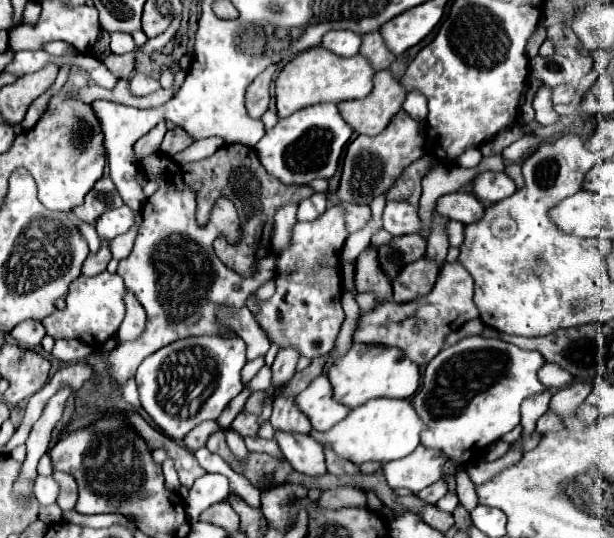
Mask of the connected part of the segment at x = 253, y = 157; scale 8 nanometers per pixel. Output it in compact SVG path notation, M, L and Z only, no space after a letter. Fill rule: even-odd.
M222 145L212 157L188 163L182 167L184 169L184 181L188 185L194 185L198 193L198 209L196 209L196 221L198 225L208 223L210 209L214 207L216 199L226 195L230 197L240 213L240 221L244 227L244 237L240 245L232 247L224 239L216 239L214 251L220 257L222 263L226 263L230 269L236 273L250 277L256 271L256 263L272 253L272 229L274 229L274 213L278 207L284 207L288 203L298 205L302 199L312 197L316 191L308 185L298 187L298 185L282 185L280 181L274 181L266 169L262 169L262 163L258 163L258 155L254 153L252 147L246 145Z

